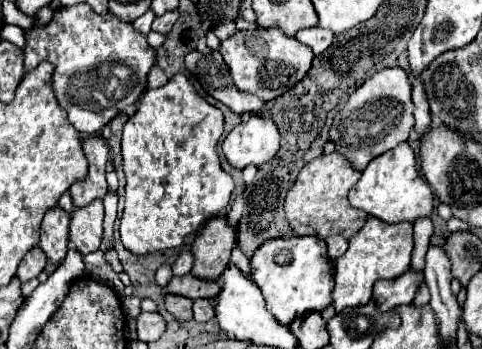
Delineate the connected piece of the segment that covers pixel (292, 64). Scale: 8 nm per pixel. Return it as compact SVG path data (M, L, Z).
M278 28L238 30L220 44L220 54L228 64L238 90L250 92L262 98L264 102L278 98L280 94L290 90L298 80L302 80L314 58L312 50L306 44L298 42L296 38L288 38Z

